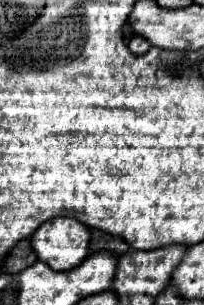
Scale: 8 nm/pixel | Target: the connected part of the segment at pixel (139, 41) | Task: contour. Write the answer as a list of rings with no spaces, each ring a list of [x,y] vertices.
[[[134,36],[132,40],[130,40],[130,44],[128,44],[128,48],[130,48],[130,52],[132,54],[136,54],[136,56],[140,56],[140,54],[144,54],[144,52],[148,52],[148,48],[150,48],[150,44],[142,38],[142,36]]]

